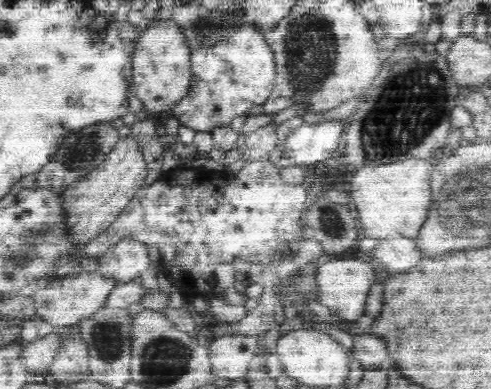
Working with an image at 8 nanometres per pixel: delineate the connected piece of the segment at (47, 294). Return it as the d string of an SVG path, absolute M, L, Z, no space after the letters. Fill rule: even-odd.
M79 269L68 277L57 279L48 286L36 289L31 294L36 307L35 317L47 321L56 328L63 326L79 326L81 320L89 317L93 311L106 305L112 289L117 287L120 281L114 277L107 277L96 271L84 271Z

